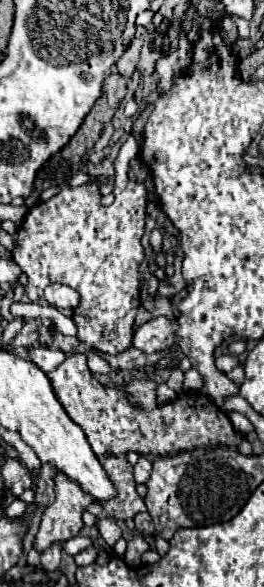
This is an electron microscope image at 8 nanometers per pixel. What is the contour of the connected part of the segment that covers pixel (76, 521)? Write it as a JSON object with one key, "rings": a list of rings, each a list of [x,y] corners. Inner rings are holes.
{"rings":[[[63,474],[55,476],[55,502],[45,508],[41,528],[37,532],[35,550],[45,552],[57,542],[65,542],[83,528],[83,512],[87,504],[95,502],[93,496],[85,494],[79,484],[67,480]]]}

